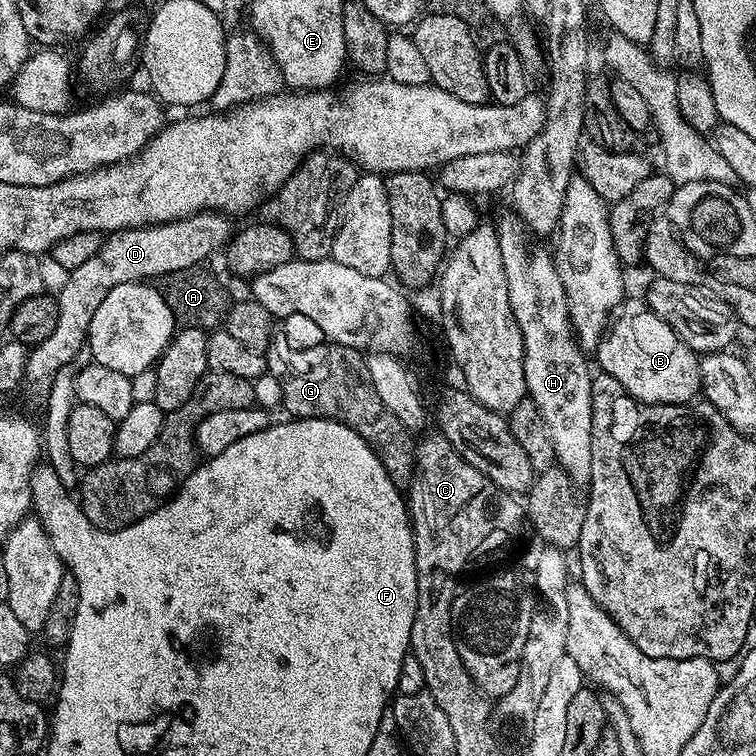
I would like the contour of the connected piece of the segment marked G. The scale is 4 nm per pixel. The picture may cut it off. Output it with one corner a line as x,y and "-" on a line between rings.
278,334
273,335
271,337
271,343
268,345
268,349
266,351
266,355
268,358
268,372
272,373
276,376
278,382
281,383
282,386
282,394
284,395
283,401
283,411
288,411
287,415
292,418
299,418
302,420
336,420
339,424
344,424
350,430
354,430
364,441
367,442
368,445
372,447
376,452
376,457
380,459
382,462
382,466
386,471
388,471
388,476
392,481
396,483
398,486
404,486
411,481
412,473
414,471
414,440
411,440
409,429
404,428
402,426
402,422
398,422
398,418
394,418
394,414
390,414
390,410
386,410
386,406
382,406
382,398
378,398
378,394
374,390
374,386
372,383
368,382
364,384
364,388
360,385
360,380
356,376
351,376
350,373
344,372
348,368
348,364
346,361
340,357
341,349
336,346
329,347
329,352
327,352
324,348
308,348
305,352
299,352
296,348
291,348
290,345
287,344
286,341
283,340
282,337
278,336

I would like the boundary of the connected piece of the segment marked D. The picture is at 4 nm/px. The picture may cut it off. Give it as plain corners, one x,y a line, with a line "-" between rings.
195,212
181,220
172,220
169,224
149,224
143,228
124,228
121,232
113,232
101,243
98,254
78,270
67,273
63,278
64,285
56,296
58,306
58,322
54,326
50,338
35,345
28,353
28,365
24,371
26,389
32,396
47,397
55,382
56,372
72,364
71,360
86,348
90,318
94,318
94,310
102,306
102,298
114,290
114,286
152,282
171,272
194,268
205,263
211,252
225,247
234,235
234,227
227,215
219,212

